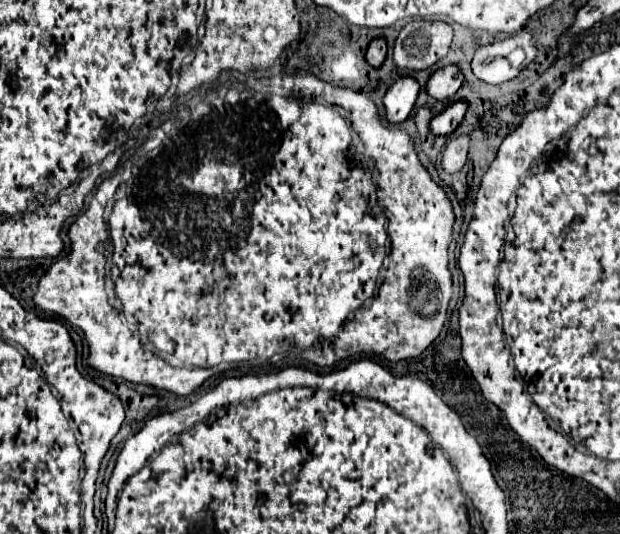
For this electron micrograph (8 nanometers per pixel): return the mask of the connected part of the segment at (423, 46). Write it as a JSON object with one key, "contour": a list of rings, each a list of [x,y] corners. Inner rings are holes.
{"contour":[[[409,21],[395,41],[393,61],[399,69],[427,69],[447,57],[451,39],[453,29],[447,23]]]}

